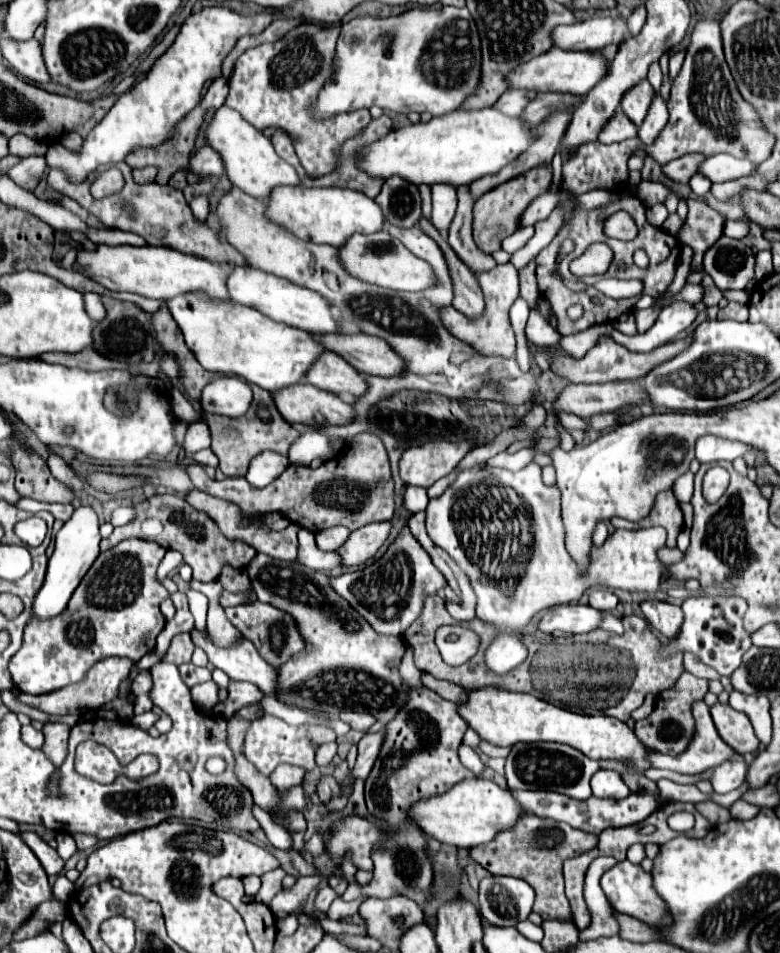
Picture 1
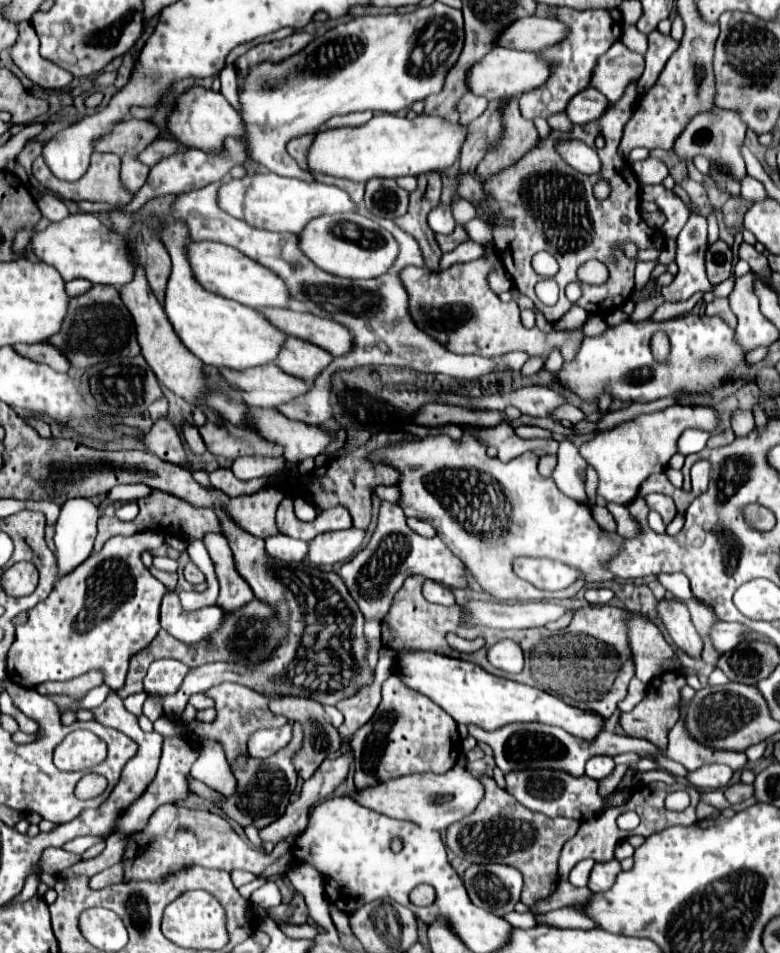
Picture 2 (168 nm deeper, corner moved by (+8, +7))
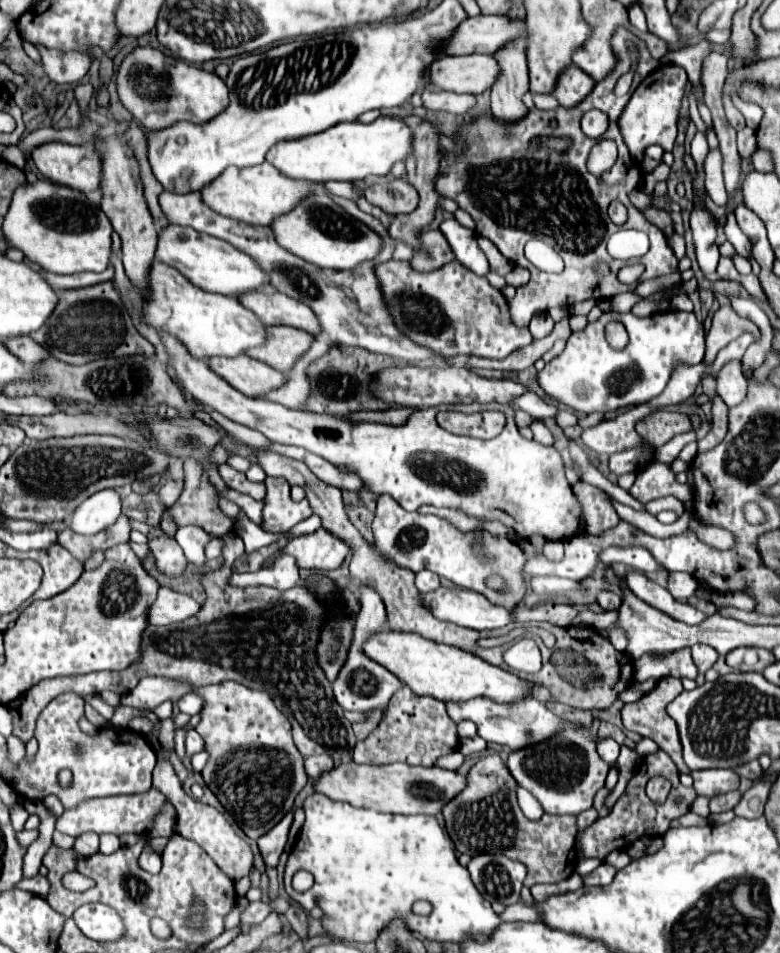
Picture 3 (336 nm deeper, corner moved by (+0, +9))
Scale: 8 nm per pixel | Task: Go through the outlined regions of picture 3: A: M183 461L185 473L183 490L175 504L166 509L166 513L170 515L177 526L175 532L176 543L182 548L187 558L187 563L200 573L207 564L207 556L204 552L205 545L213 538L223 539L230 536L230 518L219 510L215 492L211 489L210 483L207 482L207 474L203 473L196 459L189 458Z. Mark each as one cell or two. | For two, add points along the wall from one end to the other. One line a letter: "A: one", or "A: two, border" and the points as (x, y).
A: two, border (177, 527), (195, 524), (213, 537)

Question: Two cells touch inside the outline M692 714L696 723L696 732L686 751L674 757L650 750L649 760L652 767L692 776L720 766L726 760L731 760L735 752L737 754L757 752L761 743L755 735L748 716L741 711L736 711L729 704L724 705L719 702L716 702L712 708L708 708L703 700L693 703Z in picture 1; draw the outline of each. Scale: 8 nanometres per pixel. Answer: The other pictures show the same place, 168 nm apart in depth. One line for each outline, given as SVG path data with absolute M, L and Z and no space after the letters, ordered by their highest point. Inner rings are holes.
M704 700L693 703L692 714L696 723L696 732L686 751L674 757L659 753L656 750L650 750L649 760L652 767L665 770L669 769L673 772L692 776L707 771L707 769L720 766L726 760L732 759L732 756L735 755L734 749L718 734L718 730L716 730L713 719L711 718L710 708L704 703Z
M716 702L710 708L711 718L718 734L737 754L757 752L761 744L755 735L748 716L730 707L729 704Z

